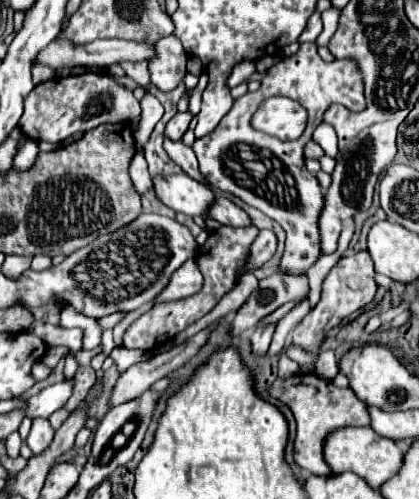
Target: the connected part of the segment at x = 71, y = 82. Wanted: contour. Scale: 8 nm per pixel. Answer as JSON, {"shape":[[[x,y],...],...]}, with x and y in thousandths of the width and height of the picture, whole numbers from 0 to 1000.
{"shape":[[[196,146],[162,154],[129,154],[81,174],[57,202],[57,230],[48,259],[81,283],[143,287],[181,267],[205,267],[248,246],[296,246],[329,234],[334,206],[315,178],[286,170],[248,146]]]}

